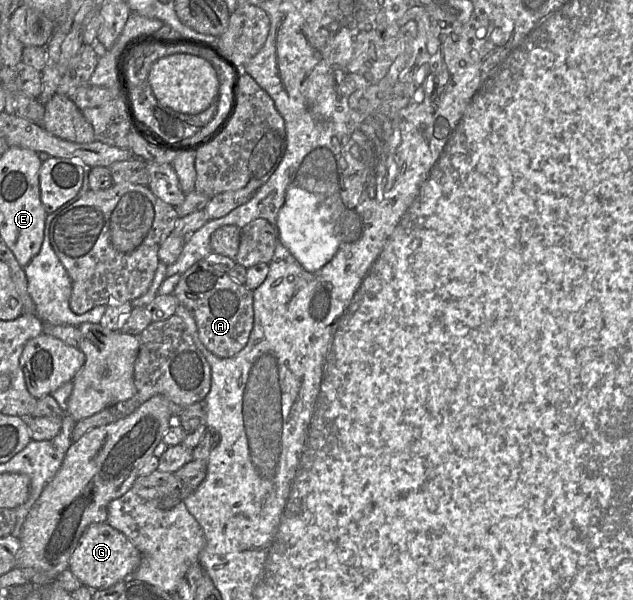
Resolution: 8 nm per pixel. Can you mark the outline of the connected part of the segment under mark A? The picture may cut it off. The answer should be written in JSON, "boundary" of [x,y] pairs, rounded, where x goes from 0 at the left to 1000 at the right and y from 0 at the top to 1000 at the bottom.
{"boundary":[[[318,433],[284,458],[273,492],[302,520],[319,572],[336,590],[363,597],[389,577],[400,548],[401,513],[400,485],[387,473],[374,472],[360,455]]]}

